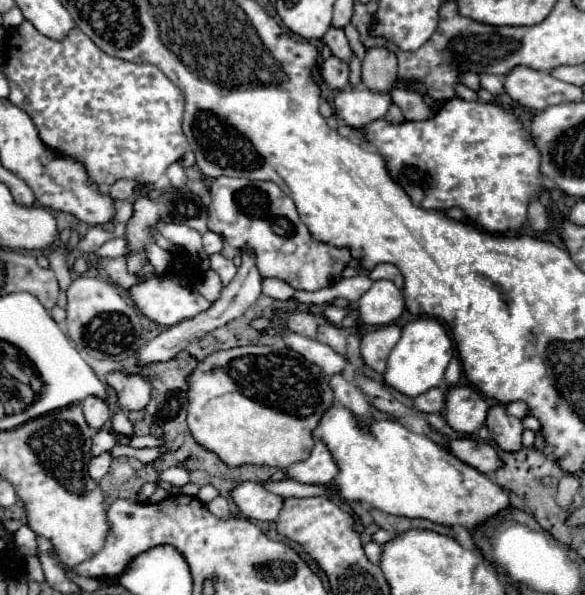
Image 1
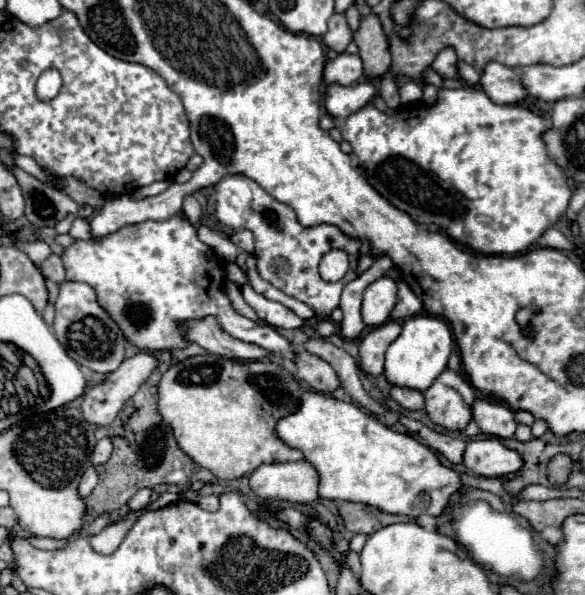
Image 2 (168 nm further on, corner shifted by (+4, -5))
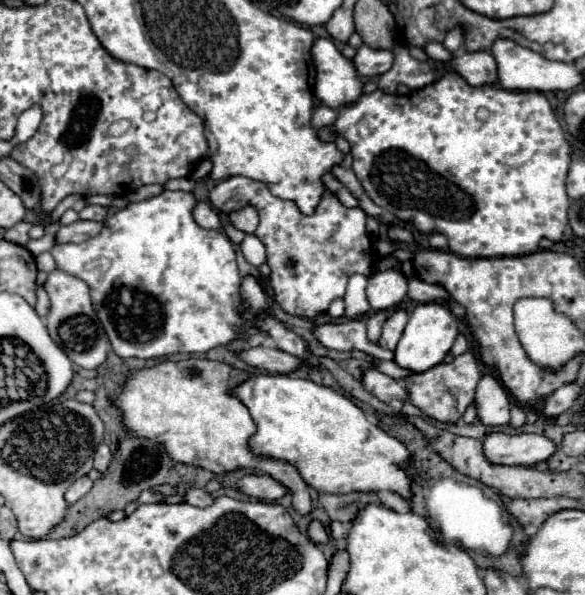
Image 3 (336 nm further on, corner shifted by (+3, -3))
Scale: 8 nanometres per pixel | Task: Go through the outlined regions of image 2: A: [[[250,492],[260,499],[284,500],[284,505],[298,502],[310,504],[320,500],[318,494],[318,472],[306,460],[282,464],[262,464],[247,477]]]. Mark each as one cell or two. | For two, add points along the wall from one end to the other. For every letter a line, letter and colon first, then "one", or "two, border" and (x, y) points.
A: one

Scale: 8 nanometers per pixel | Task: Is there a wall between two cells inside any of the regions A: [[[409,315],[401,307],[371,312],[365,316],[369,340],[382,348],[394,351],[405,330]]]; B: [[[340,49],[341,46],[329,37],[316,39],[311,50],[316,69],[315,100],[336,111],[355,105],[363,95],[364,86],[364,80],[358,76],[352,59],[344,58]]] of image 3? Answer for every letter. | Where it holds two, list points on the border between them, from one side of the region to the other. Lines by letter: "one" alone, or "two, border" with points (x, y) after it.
A: two, border (391, 310), (381, 328), (376, 343)
B: one

